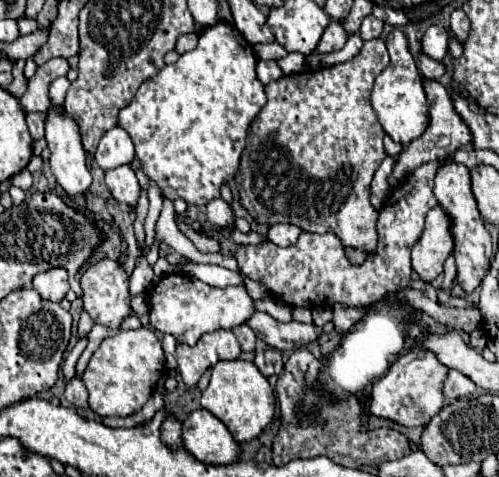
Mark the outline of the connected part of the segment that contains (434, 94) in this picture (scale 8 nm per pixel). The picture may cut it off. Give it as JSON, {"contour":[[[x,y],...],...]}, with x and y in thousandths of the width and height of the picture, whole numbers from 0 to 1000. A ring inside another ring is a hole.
{"contour":[[[850,168],[850,189],[854,189],[854,201],[858,201],[858,214],[862,214],[862,264],[854,268],[854,277],[826,294],[818,310],[810,310],[810,319],[798,327],[794,335],[794,352],[786,356],[782,365],[782,394],[798,394],[802,382],[822,365],[830,361],[838,348],[846,348],[850,340],[866,340],[866,335],[878,335],[878,331],[890,331],[898,323],[910,323],[914,314],[930,310],[934,302],[946,298],[946,277],[942,268],[934,264],[934,256],[922,247],[922,239],[910,231],[910,218],[906,218],[906,205],[898,201],[898,193],[890,189],[886,176],[878,176],[874,168]]]}

